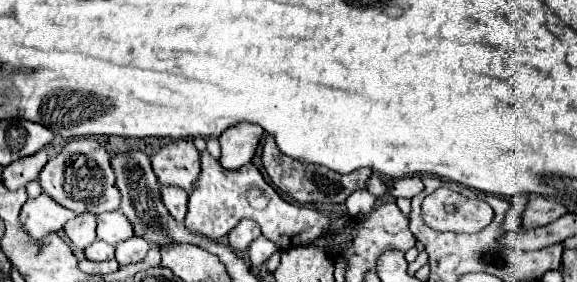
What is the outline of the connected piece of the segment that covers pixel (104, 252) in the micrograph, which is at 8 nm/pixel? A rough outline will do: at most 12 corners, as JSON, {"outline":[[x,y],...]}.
{"outline":[[95,240],[85,248],[87,260],[111,260],[115,246]]}

